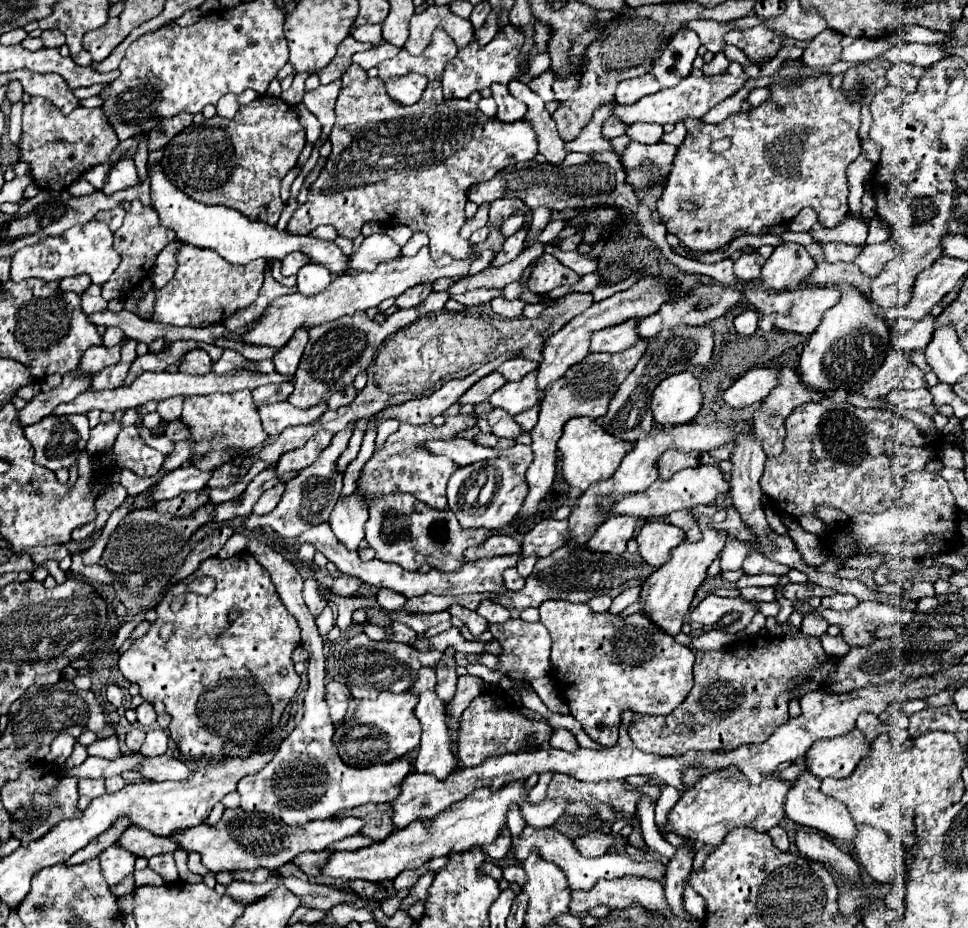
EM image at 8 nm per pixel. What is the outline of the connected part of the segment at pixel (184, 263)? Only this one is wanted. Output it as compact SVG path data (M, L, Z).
M182 244L176 252L176 274L160 292L156 292L156 308L152 314L154 322L174 326L202 326L212 322L226 322L240 310L248 308L262 288L266 260L250 262L246 266L234 266L212 250L194 248Z

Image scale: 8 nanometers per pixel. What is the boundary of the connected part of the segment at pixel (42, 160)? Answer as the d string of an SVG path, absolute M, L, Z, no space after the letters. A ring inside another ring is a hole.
M32 98L24 106L22 116L22 140L16 144L20 160L30 164L34 182L44 190L66 190L76 178L96 164L108 160L112 150L118 146L116 134L108 124L102 108L78 106L72 114L64 116L50 100Z

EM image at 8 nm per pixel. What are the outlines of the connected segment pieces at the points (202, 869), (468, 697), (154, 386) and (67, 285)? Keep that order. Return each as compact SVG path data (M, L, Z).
M190 852L190 854L188 854L188 868L190 868L190 872L200 874L200 876L208 872L208 868L202 864L202 858L200 858L198 852Z
M462 676L462 678L458 678L456 696L452 698L452 702L446 704L448 716L460 720L462 712L468 708L468 704L470 704L482 690L484 690L482 678L476 678L476 676Z
M240 370L240 372L230 372L230 374L216 374L208 372L204 376L190 376L190 374L180 374L180 372L144 372L140 374L130 386L120 386L114 390L84 390L76 400L70 404L58 404L52 414L56 416L68 416L68 414L88 414L92 408L104 410L104 412L116 412L116 410L128 410L136 408L148 400L166 400L170 396L192 396L192 394L214 394L214 392L236 392L236 390L254 390L258 386L270 384L270 382L286 382L290 380L288 376L282 376L278 372L272 374L262 374L262 372L250 372L250 370Z
M80 274L80 276L72 276L72 278L64 278L64 280L60 282L60 288L62 288L62 290L72 290L72 292L76 292L76 294L82 294L90 284L92 284L92 282L88 280L88 276Z

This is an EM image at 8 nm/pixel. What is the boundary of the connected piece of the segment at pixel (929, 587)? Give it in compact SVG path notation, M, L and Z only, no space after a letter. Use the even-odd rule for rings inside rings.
M914 582L906 592L904 598L910 598L914 602L918 602L924 596L934 596L934 584L932 582Z

